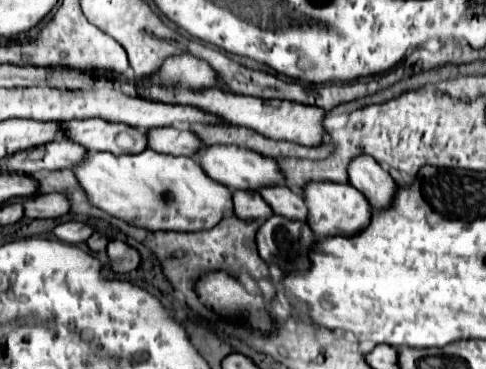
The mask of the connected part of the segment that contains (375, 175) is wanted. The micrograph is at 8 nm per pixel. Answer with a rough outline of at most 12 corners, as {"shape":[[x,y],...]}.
{"shape":[[371,156],[349,162],[349,184],[385,208],[397,188]]}

